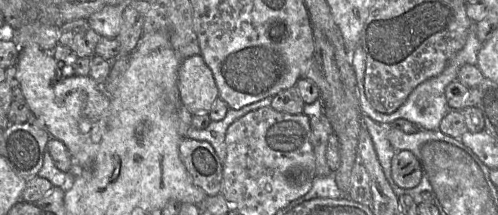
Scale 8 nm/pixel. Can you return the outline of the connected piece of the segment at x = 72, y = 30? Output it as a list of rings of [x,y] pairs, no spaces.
[[[84,19],[69,21],[60,26],[59,44],[70,48],[80,58],[95,55],[100,38]]]

